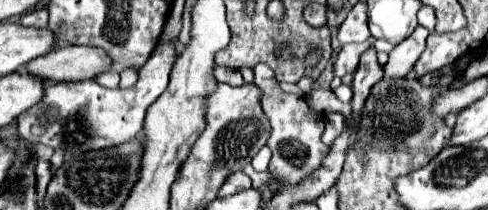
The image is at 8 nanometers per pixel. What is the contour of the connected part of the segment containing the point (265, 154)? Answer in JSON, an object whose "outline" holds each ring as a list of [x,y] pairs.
{"outline":[[[262,147],[262,149],[258,151],[258,155],[252,159],[252,167],[254,167],[256,171],[266,171],[269,166],[271,155],[272,153],[268,147]]]}

